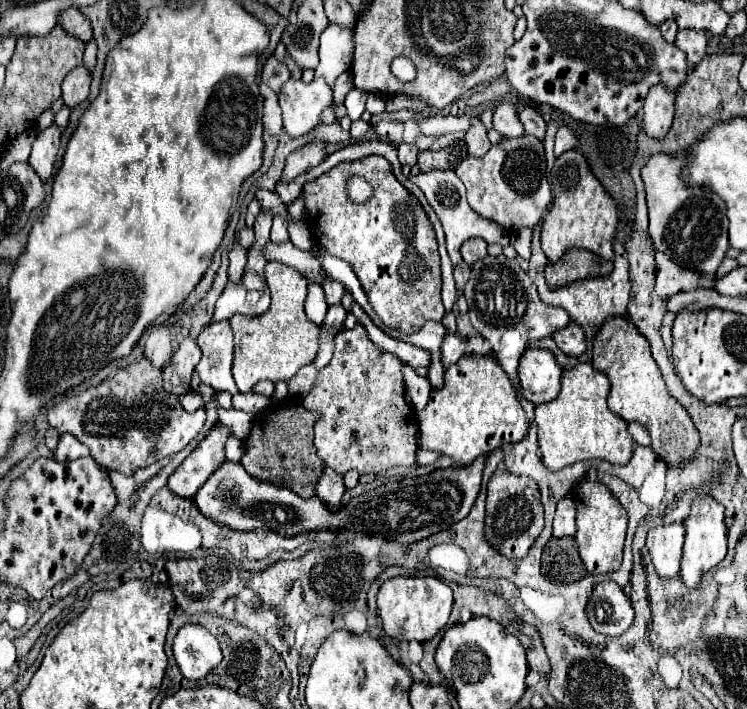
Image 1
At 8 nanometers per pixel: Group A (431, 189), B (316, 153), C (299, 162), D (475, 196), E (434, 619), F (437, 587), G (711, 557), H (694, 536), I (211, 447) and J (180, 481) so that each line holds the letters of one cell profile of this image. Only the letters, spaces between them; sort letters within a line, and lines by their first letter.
A
B C
D
E F
G H
I J

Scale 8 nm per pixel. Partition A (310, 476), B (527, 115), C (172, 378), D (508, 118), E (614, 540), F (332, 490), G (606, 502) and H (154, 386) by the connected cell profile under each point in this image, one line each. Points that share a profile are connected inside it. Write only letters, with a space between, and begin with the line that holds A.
A
B
C
D
E G
F
H

